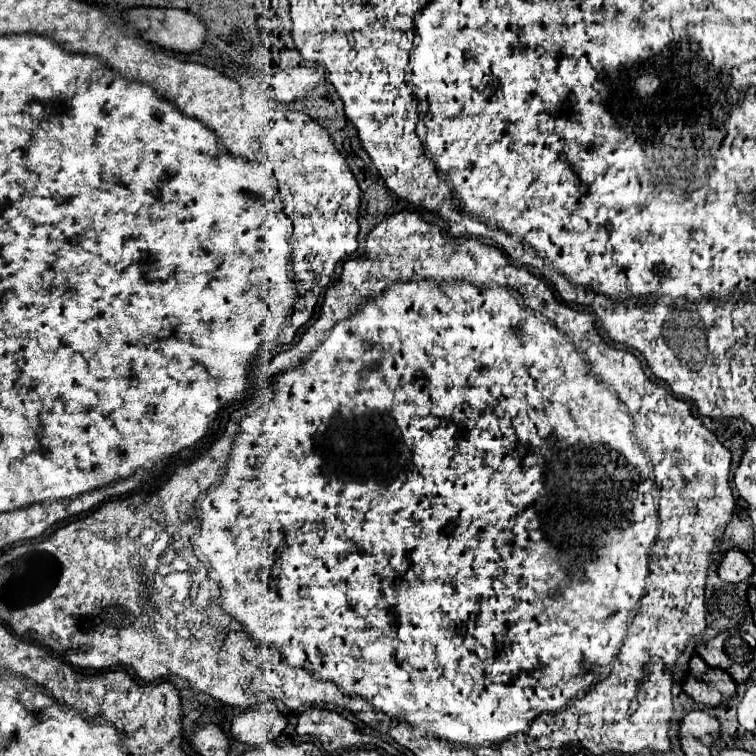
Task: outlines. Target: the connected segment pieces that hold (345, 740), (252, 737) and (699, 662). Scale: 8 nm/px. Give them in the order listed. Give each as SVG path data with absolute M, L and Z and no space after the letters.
M311 706L301 712L297 722L299 736L315 736L327 752L357 744L355 726L339 712L321 706Z
M261 704L255 710L247 710L233 718L231 734L239 742L259 746L263 742L273 742L285 728L285 718L273 704Z
M693 656L689 666L691 670L683 682L683 690L695 702L717 708L717 706L723 706L727 700L735 698L737 686L725 670L707 666L701 656Z

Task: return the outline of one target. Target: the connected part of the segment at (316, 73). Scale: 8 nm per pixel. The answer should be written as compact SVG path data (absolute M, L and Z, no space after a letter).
M289 68L289 70L279 70L273 80L273 100L277 104L291 104L301 98L301 94L309 96L315 86L325 78L323 68Z

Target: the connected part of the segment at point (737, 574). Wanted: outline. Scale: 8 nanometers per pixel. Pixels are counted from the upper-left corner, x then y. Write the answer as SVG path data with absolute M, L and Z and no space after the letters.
M733 548L725 554L717 572L725 582L745 582L753 576L755 568L753 568L751 560L741 550Z

